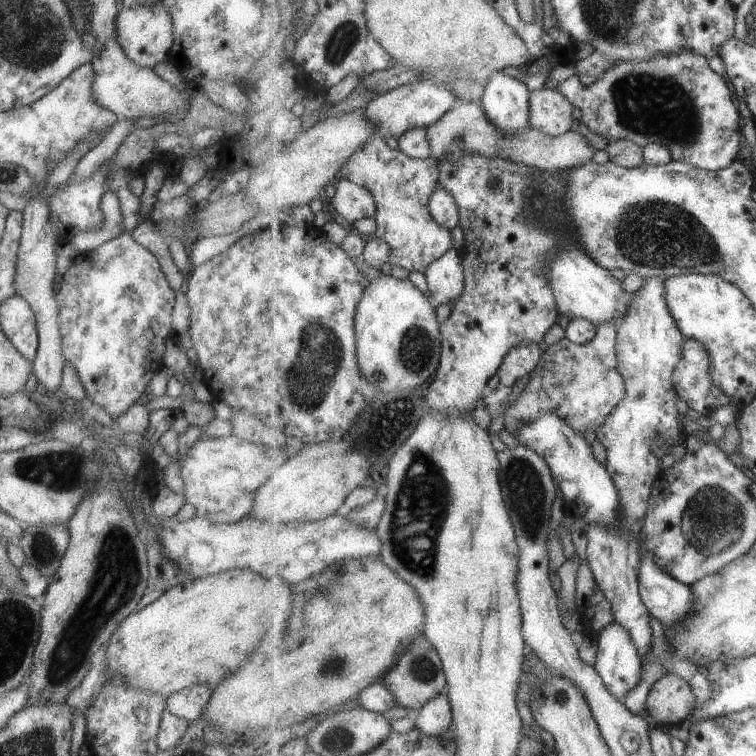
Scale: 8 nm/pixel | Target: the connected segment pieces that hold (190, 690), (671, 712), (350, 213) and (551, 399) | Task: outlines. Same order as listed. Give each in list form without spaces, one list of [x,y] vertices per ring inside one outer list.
[[[191,685],[165,698],[165,708],[172,715],[184,718],[188,723],[201,718],[204,706],[210,697],[211,686]]]
[[[667,673],[653,683],[647,712],[658,725],[679,726],[695,709],[696,694],[686,678]]]
[[[338,178],[336,193],[330,200],[334,211],[351,225],[359,219],[375,217],[378,209],[374,194],[350,180]]]
[[[616,320],[602,324],[597,336],[584,345],[578,345],[565,336],[549,346],[541,355],[520,397],[506,410],[505,430],[515,436],[514,429],[521,416],[549,411],[550,408],[571,419],[572,426],[582,433],[589,429],[599,430],[625,398],[626,384],[618,366],[616,349],[619,325]]]

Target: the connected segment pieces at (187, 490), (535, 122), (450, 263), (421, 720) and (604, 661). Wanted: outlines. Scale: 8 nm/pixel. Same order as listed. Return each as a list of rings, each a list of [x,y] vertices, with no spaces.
[[[231,434],[226,437],[200,437],[184,452],[182,459],[177,459],[180,468],[184,497],[187,503],[194,506],[196,514],[213,524],[229,524],[240,521],[241,518],[250,514],[251,502],[254,494],[269,477],[271,469],[285,470],[285,464],[298,450],[296,444],[285,446],[283,449],[266,449],[265,446],[257,446],[246,440],[237,438]]]
[[[542,87],[530,98],[530,125],[548,135],[562,135],[573,126],[573,108],[561,91]]]
[[[451,247],[443,256],[434,260],[424,275],[436,307],[452,300],[459,300],[464,293],[465,271],[460,252],[455,247]]]
[[[445,688],[420,710],[415,729],[424,735],[439,738],[451,724],[454,724],[454,712],[448,688]]]
[[[617,621],[601,629],[598,644],[597,664],[605,686],[622,701],[637,688],[642,678],[643,666],[640,650],[629,629]]]

